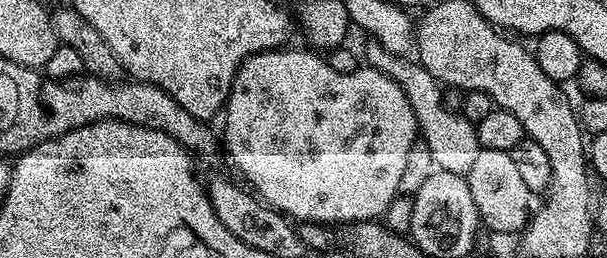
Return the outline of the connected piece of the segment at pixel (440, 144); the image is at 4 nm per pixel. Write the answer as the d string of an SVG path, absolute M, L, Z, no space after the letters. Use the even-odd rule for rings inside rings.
M371 39L363 50L363 59L368 68L387 74L403 91L413 108L418 121L421 139L432 152L435 165L446 173L466 174L473 160L479 154L479 141L476 139L476 124L455 113L445 100L442 86L435 77L429 75L426 68L412 58L395 55L383 48L380 42Z

